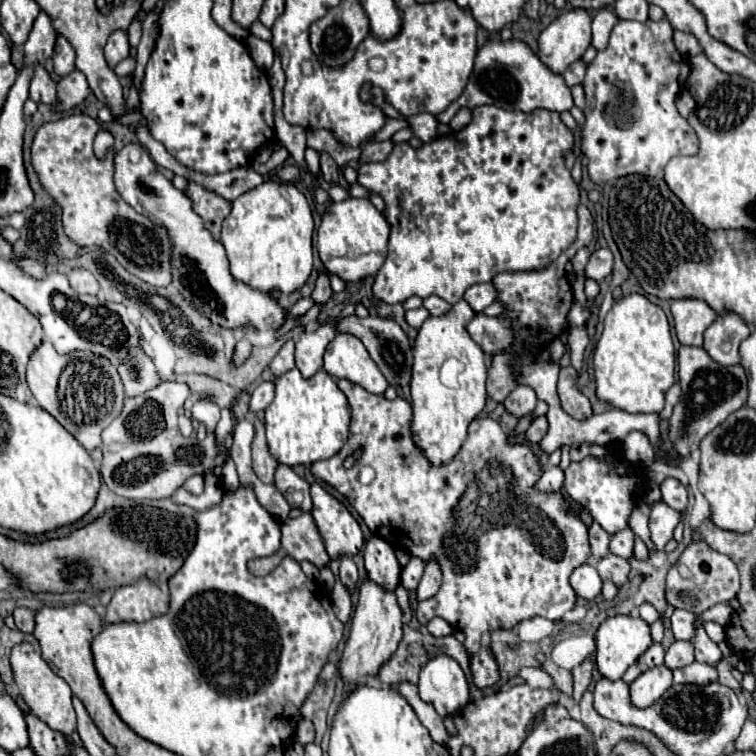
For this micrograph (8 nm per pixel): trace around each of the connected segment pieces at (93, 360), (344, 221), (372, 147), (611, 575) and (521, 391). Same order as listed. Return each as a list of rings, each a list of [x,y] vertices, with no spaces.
[[[42,339],[38,349],[30,355],[26,367],[26,381],[38,405],[48,411],[68,433],[72,433],[86,451],[102,445],[100,433],[122,411],[124,389],[116,365],[110,359],[90,351],[74,351],[68,355],[60,355],[46,339]]]
[[[348,197],[340,203],[330,203],[322,215],[318,227],[318,255],[328,273],[338,275],[344,281],[362,281],[368,275],[376,275],[388,253],[390,227],[384,215],[370,203],[370,199]]]
[[[366,141],[366,143],[362,143],[362,155],[360,155],[360,161],[362,161],[362,163],[384,161],[384,159],[390,155],[390,149],[392,149],[392,141],[382,141],[382,143]]]
[[[608,553],[602,561],[596,563],[596,569],[604,581],[612,581],[616,587],[622,587],[628,581],[630,563],[622,557],[614,557],[612,553]]]
[[[518,385],[518,389],[514,389],[508,397],[506,397],[506,401],[504,401],[504,409],[510,413],[510,415],[514,415],[514,417],[524,417],[524,415],[528,415],[528,413],[532,413],[534,411],[534,407],[536,407],[536,393],[534,393],[534,389],[530,389],[528,385]]]

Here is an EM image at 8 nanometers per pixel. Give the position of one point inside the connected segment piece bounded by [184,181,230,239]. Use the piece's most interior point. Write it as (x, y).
(213, 209)

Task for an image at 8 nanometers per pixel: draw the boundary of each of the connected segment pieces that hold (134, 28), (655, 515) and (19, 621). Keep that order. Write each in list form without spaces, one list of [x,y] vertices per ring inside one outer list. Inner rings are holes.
[[[138,17],[132,19],[130,27],[128,27],[128,39],[130,39],[130,45],[132,47],[138,47],[138,41],[142,37],[142,21]]]
[[[664,501],[652,503],[650,505],[650,533],[652,533],[652,541],[656,543],[658,551],[664,549],[664,545],[672,539],[676,525],[680,523],[682,513],[668,507]]]
[[[20,607],[16,609],[14,613],[14,621],[16,621],[16,627],[22,631],[22,633],[32,633],[34,631],[34,611],[32,609],[26,609],[26,607]]]

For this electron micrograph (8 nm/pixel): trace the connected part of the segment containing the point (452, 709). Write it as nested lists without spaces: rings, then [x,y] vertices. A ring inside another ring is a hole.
[[[446,655],[434,657],[422,667],[418,689],[422,701],[432,703],[440,717],[454,715],[470,701],[470,685],[464,671]]]

